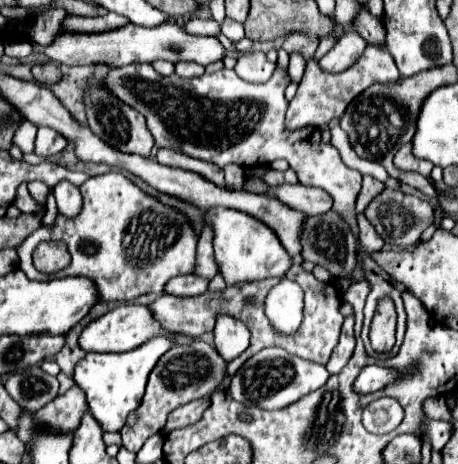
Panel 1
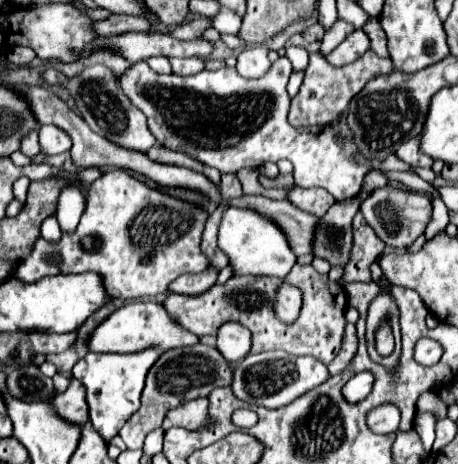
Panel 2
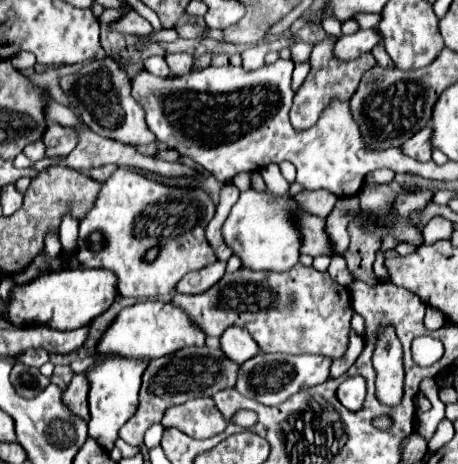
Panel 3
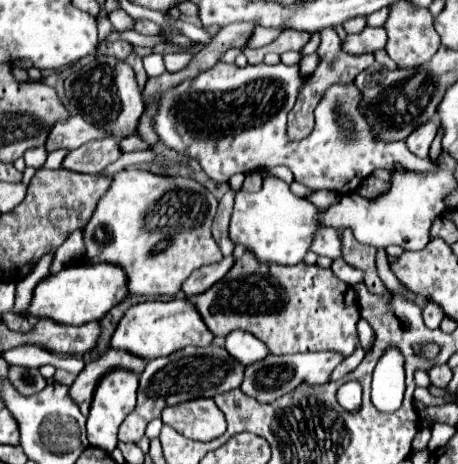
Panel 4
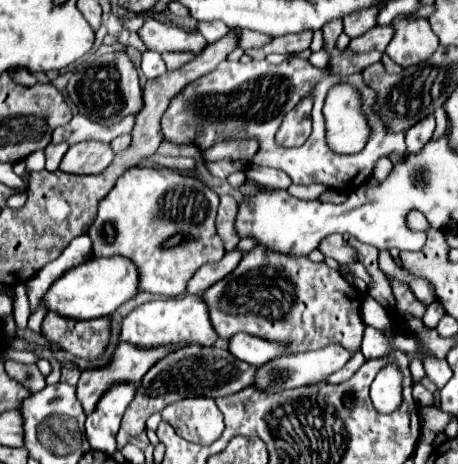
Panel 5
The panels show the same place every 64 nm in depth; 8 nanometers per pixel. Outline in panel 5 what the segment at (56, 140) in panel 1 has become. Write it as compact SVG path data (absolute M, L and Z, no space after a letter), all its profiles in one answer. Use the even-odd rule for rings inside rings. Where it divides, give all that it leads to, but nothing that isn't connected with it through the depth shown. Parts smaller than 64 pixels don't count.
M76 114L66 126L60 126L52 134L52 142L68 142L68 144L78 144L84 140L98 140L98 142L110 142L120 134L130 134L134 128L136 116L126 116L118 124L112 126L102 126L92 120L88 120L82 114Z

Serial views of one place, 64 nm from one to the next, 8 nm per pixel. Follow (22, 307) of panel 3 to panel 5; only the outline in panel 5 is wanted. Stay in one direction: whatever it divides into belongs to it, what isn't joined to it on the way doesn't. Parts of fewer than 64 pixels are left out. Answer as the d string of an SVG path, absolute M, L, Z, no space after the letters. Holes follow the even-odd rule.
M110 256L110 258L90 258L84 264L68 270L62 274L46 292L42 298L50 310L60 312L62 316L70 316L76 320L90 320L90 318L102 318L116 312L124 302L134 298L140 288L140 270L132 264L132 260L124 260L122 256Z

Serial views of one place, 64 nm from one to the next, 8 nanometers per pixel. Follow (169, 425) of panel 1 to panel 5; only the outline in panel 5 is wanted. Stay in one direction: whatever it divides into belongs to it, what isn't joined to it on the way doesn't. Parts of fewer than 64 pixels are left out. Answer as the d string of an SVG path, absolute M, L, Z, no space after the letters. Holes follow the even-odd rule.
M184 398L166 406L160 414L184 440L204 446L220 438L224 430L222 412L212 398Z

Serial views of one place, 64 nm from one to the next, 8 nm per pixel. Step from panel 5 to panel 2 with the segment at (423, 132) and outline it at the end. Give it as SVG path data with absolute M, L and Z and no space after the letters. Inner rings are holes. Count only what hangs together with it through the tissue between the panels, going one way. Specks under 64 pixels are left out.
M420 136L412 138L412 140L406 140L398 150L396 150L396 156L402 158L404 162L412 164L412 166L432 166L432 158L430 156L424 156L420 152Z

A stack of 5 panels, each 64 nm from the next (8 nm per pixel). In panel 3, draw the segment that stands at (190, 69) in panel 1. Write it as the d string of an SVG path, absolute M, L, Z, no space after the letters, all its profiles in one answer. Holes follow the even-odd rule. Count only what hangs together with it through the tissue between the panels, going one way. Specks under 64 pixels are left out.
M168 54L166 64L168 64L172 76L184 76L190 72L190 68L194 64L194 56L190 56L190 54Z

